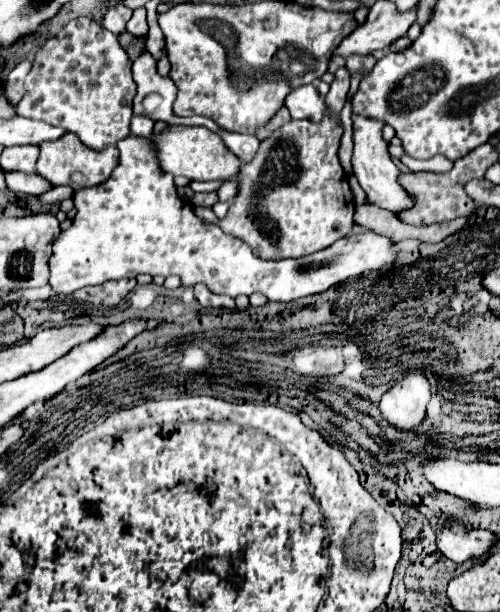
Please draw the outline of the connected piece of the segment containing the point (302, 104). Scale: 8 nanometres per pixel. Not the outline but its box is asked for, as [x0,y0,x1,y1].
[284,84,326,122]

